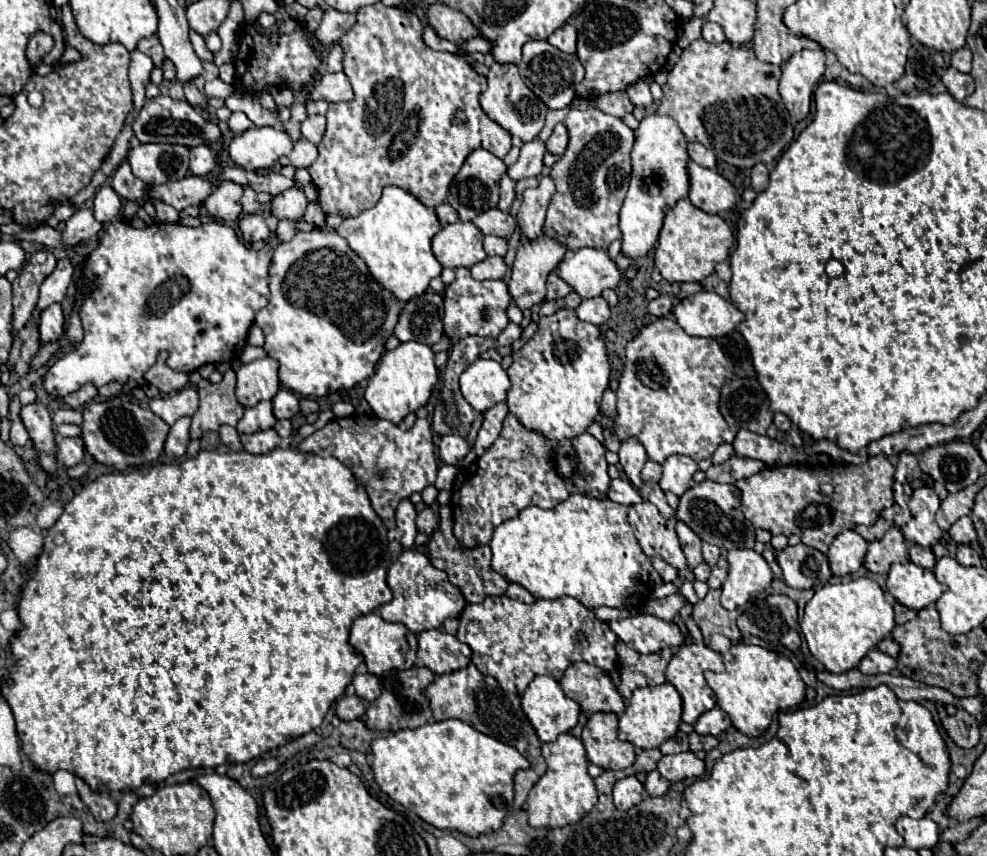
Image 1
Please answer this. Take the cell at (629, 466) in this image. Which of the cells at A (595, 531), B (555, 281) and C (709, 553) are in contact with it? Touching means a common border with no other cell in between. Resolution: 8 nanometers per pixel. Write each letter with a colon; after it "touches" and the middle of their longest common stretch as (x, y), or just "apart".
A: apart
B: apart
C: apart

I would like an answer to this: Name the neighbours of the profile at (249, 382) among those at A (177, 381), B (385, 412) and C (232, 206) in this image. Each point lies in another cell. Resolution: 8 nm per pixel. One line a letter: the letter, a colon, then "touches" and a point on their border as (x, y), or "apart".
A: apart
B: apart
C: apart

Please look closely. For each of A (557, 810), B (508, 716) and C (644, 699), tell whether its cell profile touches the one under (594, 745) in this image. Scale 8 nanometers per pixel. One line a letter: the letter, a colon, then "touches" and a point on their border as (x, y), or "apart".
A: touches (584, 747)
B: apart
C: touches (621, 739)

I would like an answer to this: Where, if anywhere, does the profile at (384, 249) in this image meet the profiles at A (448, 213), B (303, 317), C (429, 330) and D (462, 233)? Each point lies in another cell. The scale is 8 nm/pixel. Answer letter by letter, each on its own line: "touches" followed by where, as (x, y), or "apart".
A: touches (438, 216)
B: touches (368, 267)
C: touches (416, 296)
D: touches (431, 246)

